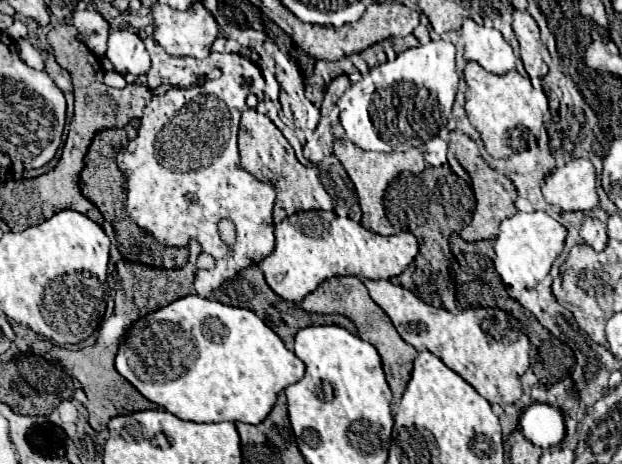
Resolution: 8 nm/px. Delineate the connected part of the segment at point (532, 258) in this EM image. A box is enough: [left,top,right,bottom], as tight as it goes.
[493,212,567,293]

